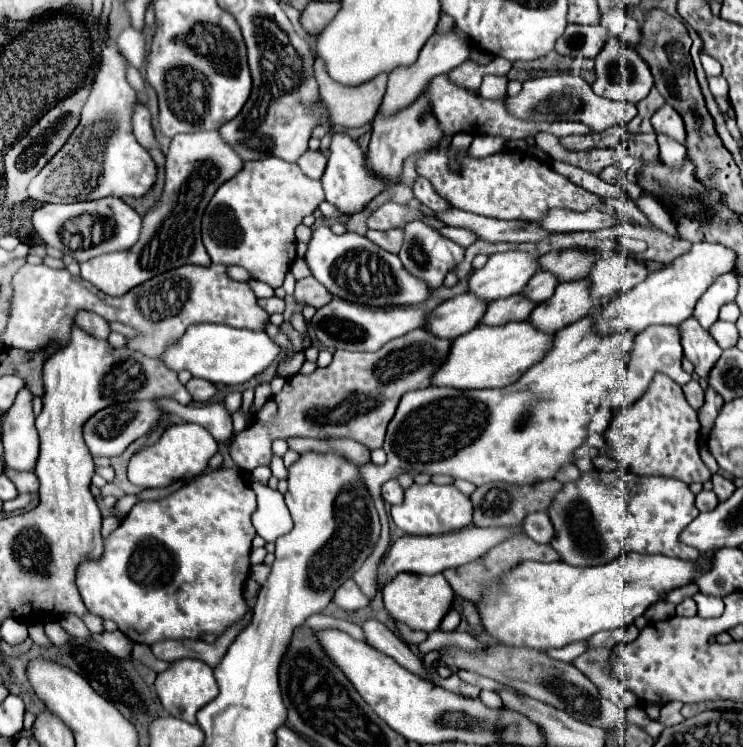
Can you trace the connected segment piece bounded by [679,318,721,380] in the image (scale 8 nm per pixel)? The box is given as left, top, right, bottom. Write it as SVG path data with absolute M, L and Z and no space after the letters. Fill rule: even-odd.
M695 318L685 320L685 324L679 324L679 328L685 358L691 360L695 364L695 372L707 380L709 370L721 356L721 348L717 348L713 336L709 336L709 332Z

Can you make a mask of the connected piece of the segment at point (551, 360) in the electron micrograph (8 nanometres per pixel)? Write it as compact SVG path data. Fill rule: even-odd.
M591 316L569 324L553 336L551 348L541 362L531 366L515 384L505 388L487 388L487 390L455 390L455 388L423 388L407 392L399 408L389 422L383 450L387 452L387 464L375 466L367 462L359 466L361 480L369 494L373 496L375 508L379 514L381 534L375 550L353 575L360 590L371 600L376 595L377 566L390 543L390 528L385 502L381 496L381 486L395 474L449 474L453 478L469 480L477 486L487 482L509 482L509 484L533 484L537 480L549 480L563 466L573 462L573 450L579 448L587 436L587 424L599 404L609 400L609 394L617 394L625 386L625 360L635 348L639 334L621 332L613 336L599 336L591 330Z

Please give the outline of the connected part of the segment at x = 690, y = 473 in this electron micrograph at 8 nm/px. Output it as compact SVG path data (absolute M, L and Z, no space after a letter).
M657 374L649 392L627 408L619 408L613 413L611 424L603 434L605 448L599 452L623 462L629 472L637 476L673 476L685 484L711 480L711 470L699 458L699 420L697 412L687 404L679 384L673 384L667 376Z

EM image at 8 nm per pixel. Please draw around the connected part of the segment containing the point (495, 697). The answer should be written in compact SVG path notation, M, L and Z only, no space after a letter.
M481 690L481 702L485 706L489 706L489 708L501 708L503 706L499 694L497 692L491 692L491 690Z

